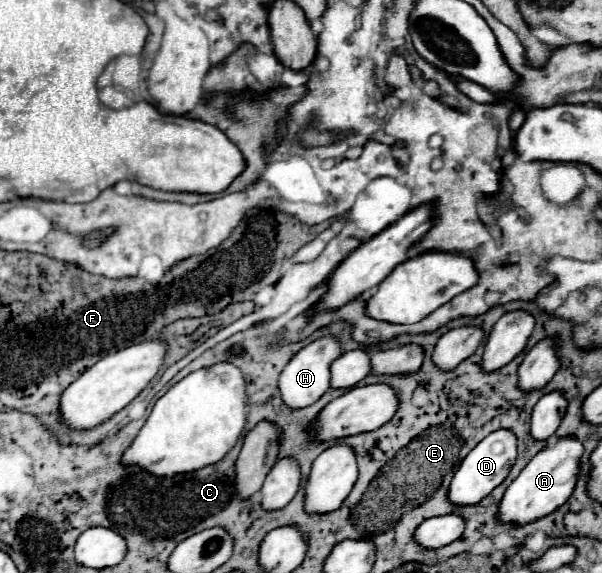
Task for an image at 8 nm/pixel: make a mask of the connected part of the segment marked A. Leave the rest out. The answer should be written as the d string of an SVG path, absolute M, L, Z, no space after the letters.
M566 435L556 439L552 445L544 447L538 455L534 455L530 463L522 469L522 473L506 489L504 499L500 503L500 519L506 523L522 525L522 523L540 519L552 513L554 509L558 509L562 503L566 503L580 475L582 453L584 453L582 441L576 439L574 435Z

